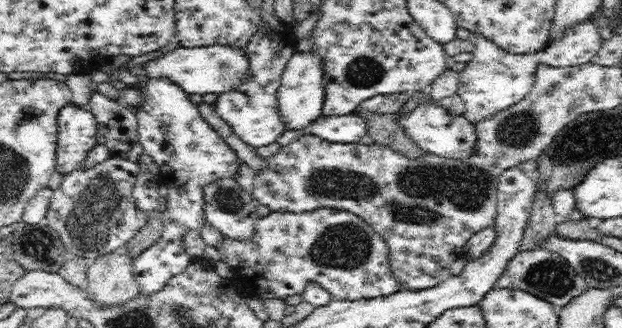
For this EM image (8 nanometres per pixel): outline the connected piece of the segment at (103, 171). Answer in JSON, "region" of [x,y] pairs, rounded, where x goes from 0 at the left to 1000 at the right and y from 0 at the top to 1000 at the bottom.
{"region":[[[177,476],[164,497],[121,515],[106,530],[98,564],[84,585],[80,631],[72,677],[98,723],[108,774],[132,780],[145,805],[161,768],[183,765],[201,753],[207,729],[222,710],[222,698],[235,680],[235,655],[219,640],[212,570],[225,530],[223,503],[193,476]]]}

